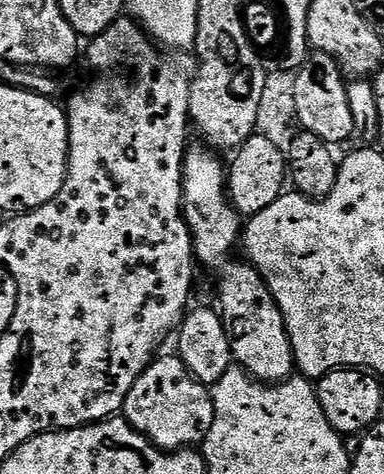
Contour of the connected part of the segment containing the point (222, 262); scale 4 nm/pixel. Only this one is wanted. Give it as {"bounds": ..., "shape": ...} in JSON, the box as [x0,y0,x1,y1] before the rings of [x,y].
{"bounds":[183,144,295,384],"shape":[[[198,144],[199,146],[192,145],[188,149],[187,153],[183,155],[183,218],[187,221],[187,227],[191,229],[191,241],[195,247],[195,257],[200,267],[208,266],[209,269],[215,273],[215,278],[219,281],[219,303],[217,303],[217,309],[222,317],[225,328],[227,329],[227,335],[231,341],[231,357],[242,369],[246,370],[252,378],[264,383],[264,384],[278,384],[287,381],[292,377],[295,370],[295,357],[293,356],[293,348],[291,347],[291,341],[287,335],[287,329],[285,328],[285,320],[281,316],[279,306],[275,302],[275,298],[271,295],[271,289],[267,286],[267,281],[260,276],[258,270],[246,260],[237,259],[231,255],[231,249],[236,249],[237,243],[241,238],[241,215],[229,201],[229,195],[227,193],[227,174],[225,173],[225,166],[219,163],[220,155],[216,151],[208,148],[206,145]]]}

